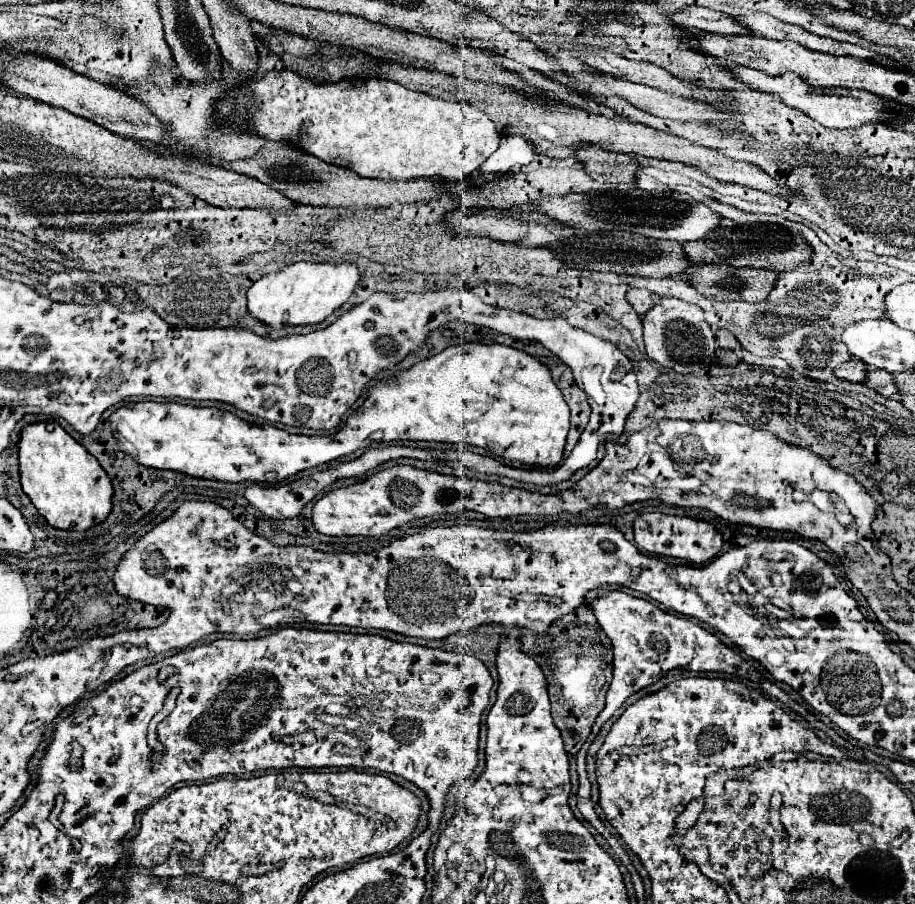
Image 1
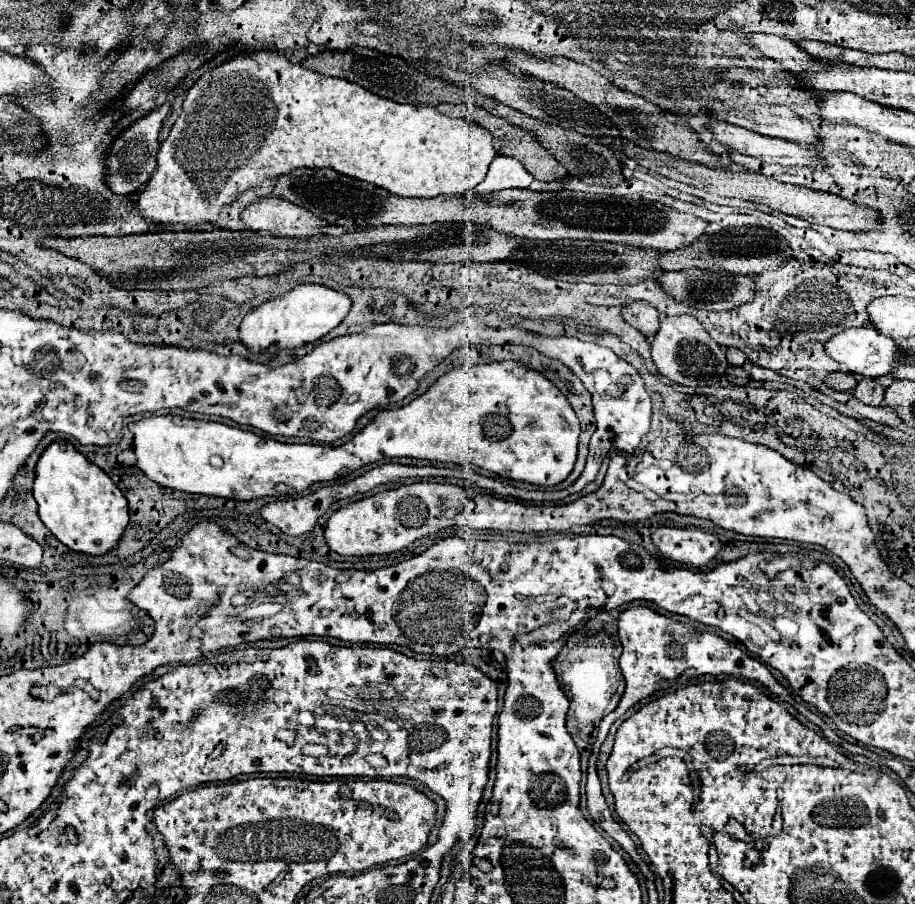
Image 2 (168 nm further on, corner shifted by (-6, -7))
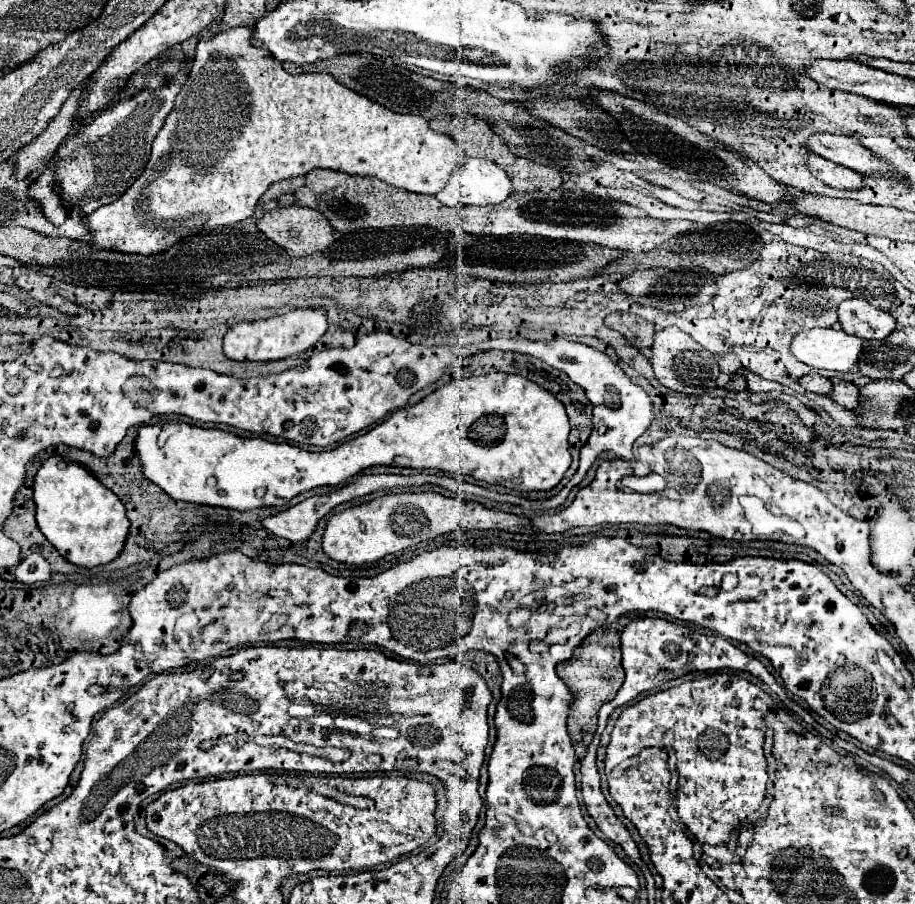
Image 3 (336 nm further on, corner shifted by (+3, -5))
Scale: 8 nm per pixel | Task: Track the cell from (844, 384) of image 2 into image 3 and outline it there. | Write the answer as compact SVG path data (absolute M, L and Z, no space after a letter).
M806 374L806 376L800 378L800 384L802 384L806 390L814 392L814 394L830 394L830 390L832 390L830 378L824 378L824 376L820 376L820 374Z

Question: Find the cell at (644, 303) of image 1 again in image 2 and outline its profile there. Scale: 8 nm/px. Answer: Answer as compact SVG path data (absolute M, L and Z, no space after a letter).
M631 302L621 310L623 320L645 336L655 336L659 330L659 312L643 302Z

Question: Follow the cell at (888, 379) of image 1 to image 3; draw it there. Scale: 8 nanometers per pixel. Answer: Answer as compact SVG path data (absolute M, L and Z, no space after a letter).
M838 382L834 384L832 392L830 392L830 398L836 400L838 404L846 406L848 410L856 410L856 402L860 402L860 390L856 384L852 382Z

